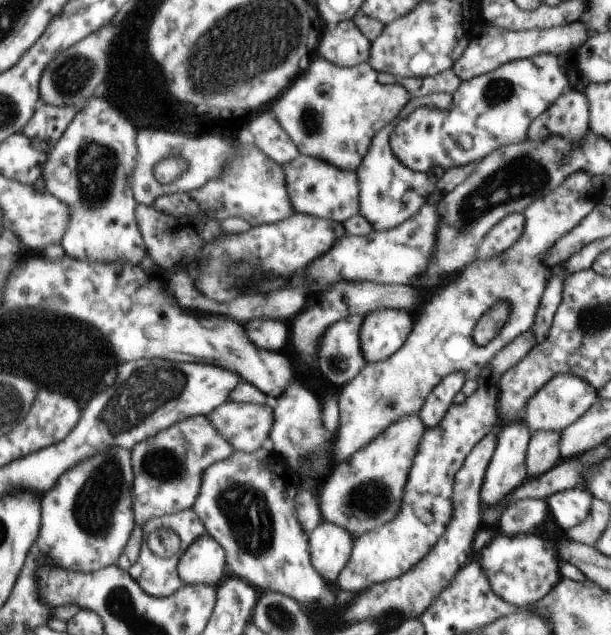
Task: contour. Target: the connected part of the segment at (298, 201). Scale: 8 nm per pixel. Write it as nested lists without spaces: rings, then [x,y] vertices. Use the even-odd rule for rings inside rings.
[[[300,154],[298,158],[281,167],[294,212],[330,218],[334,222],[342,223],[346,218],[359,214],[359,188],[355,172],[340,170],[324,160]]]

